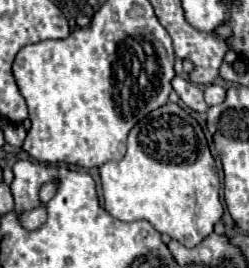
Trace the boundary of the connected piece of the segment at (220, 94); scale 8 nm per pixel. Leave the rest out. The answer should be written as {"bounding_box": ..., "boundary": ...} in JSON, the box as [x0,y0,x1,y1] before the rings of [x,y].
{"bounding_box":[205,83,227,107],"boundary":[[[211,83],[211,85],[205,87],[205,101],[207,101],[209,107],[223,103],[223,101],[225,101],[225,95],[227,95],[227,91],[225,91],[225,87],[219,85],[219,83]]]}

